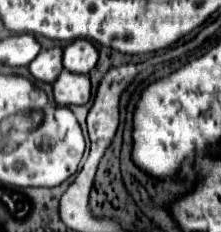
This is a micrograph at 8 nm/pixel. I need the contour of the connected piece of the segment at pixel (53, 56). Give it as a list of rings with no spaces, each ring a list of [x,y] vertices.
[[[62,47],[44,49],[30,63],[30,73],[34,75],[34,79],[46,81],[46,83],[54,83],[54,79],[58,79],[58,75],[62,73],[62,69],[64,69],[62,67]]]

